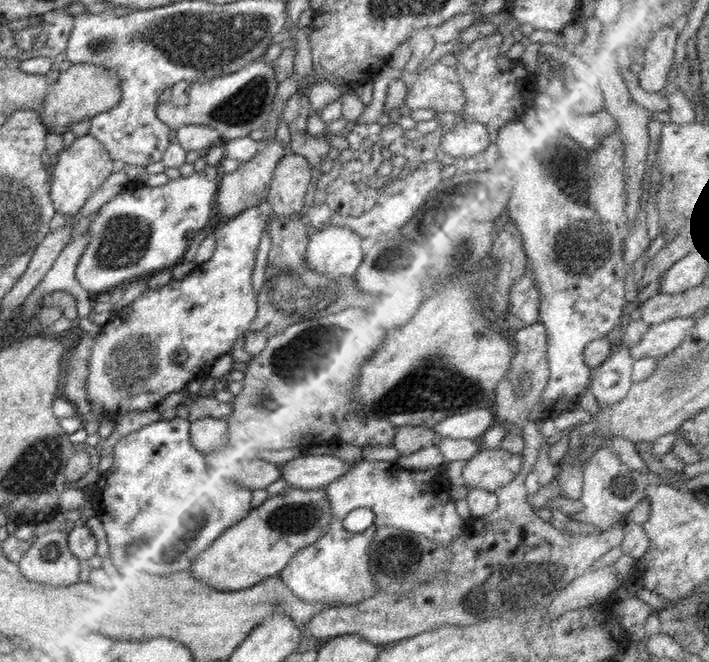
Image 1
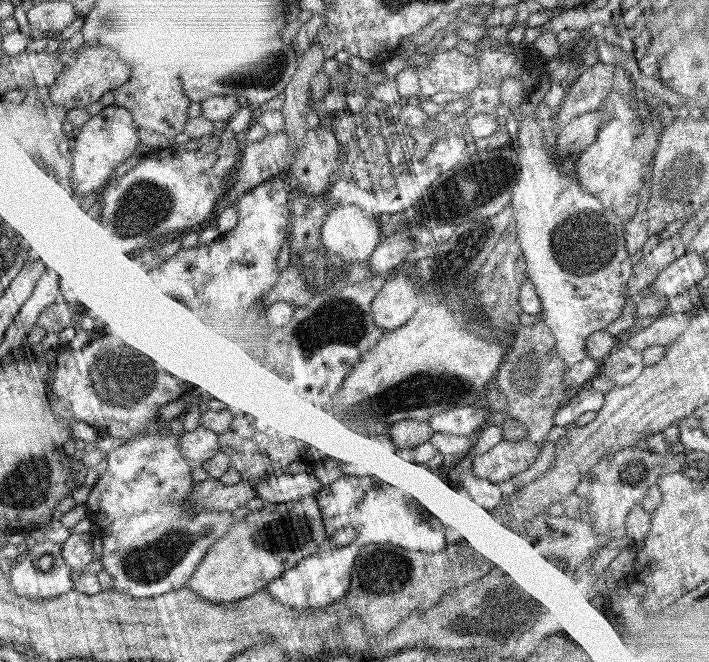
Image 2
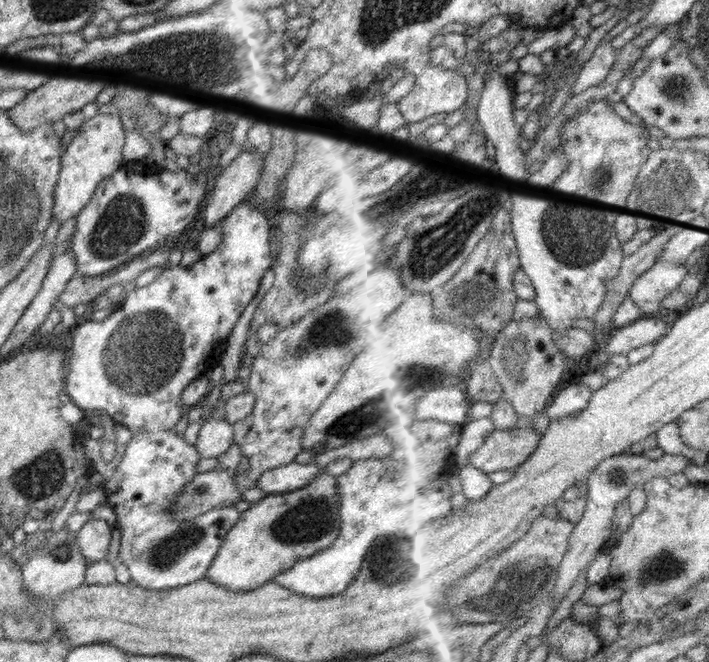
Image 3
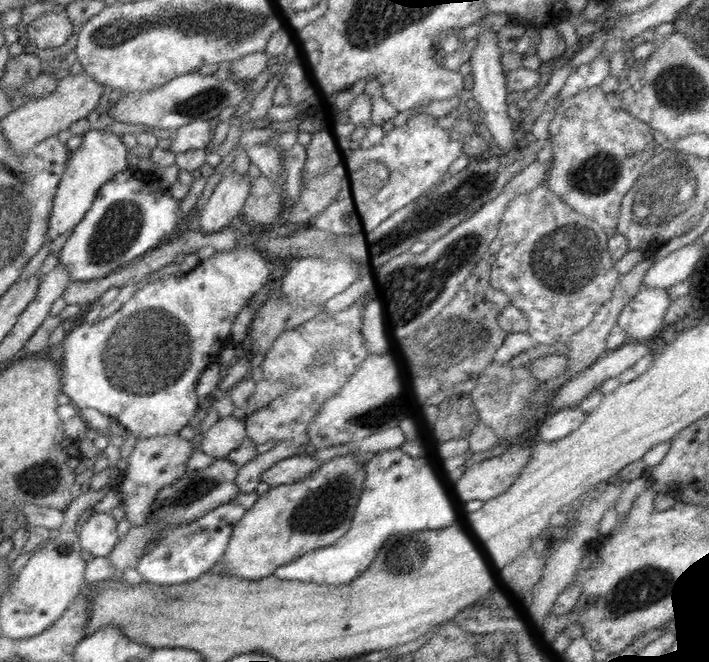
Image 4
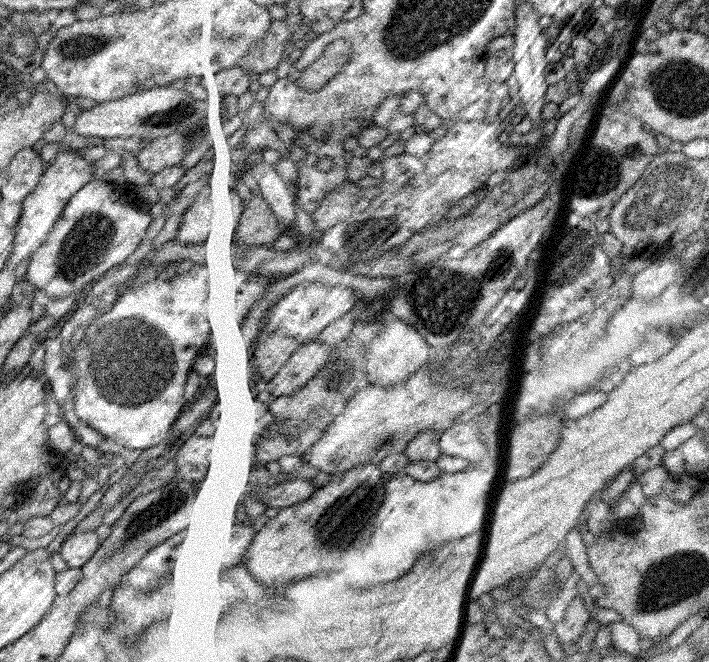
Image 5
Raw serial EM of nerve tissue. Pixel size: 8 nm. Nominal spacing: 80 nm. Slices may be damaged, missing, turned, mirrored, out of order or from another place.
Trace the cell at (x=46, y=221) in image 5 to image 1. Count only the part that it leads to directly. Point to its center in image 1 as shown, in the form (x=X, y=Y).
(x=81, y=168)

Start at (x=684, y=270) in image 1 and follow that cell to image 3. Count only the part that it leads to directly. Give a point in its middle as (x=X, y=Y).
(x=662, y=279)

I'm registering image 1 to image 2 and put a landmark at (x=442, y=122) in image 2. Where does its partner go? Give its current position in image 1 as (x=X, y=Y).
(x=427, y=139)

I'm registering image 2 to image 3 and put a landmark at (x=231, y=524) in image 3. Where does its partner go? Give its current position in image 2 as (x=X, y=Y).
(x=219, y=533)

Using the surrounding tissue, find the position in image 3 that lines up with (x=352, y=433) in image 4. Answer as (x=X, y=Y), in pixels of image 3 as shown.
(x=332, y=442)

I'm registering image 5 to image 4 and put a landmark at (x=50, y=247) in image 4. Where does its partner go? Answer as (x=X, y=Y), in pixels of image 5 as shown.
(x=24, y=257)

